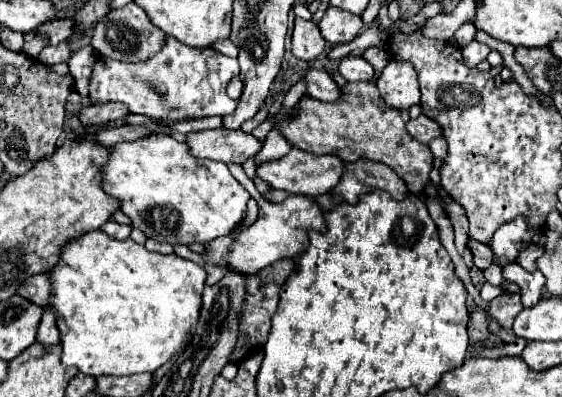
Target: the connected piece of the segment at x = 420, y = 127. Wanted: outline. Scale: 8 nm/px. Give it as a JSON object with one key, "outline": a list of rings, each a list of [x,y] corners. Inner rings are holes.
{"outline":[[[419,115],[417,119],[411,119],[407,123],[407,133],[417,139],[417,141],[423,141],[423,143],[429,143],[431,139],[435,137],[443,137],[443,129],[439,123],[435,123],[433,119],[429,119],[427,115]]]}

